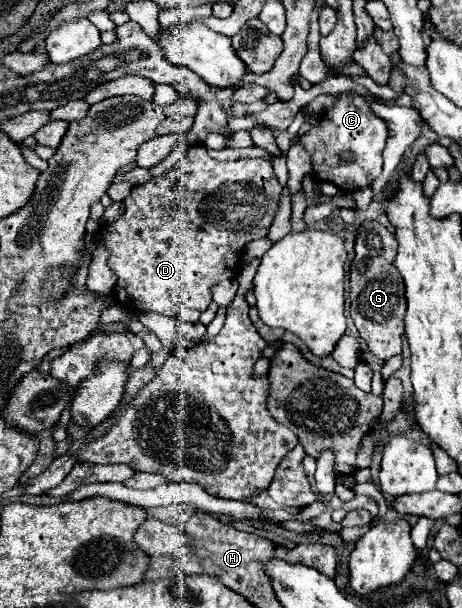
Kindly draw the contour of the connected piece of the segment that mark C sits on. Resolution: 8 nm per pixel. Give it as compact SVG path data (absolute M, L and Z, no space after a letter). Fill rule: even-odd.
M340 93L332 109L320 115L316 127L312 127L300 143L312 157L312 173L320 181L334 183L340 191L352 193L370 185L382 171L382 151L386 145L386 125L378 119L370 103L358 93ZM342 153L352 153L354 161L342 161Z

